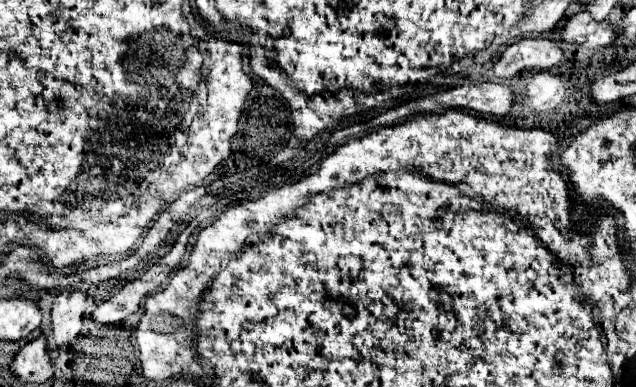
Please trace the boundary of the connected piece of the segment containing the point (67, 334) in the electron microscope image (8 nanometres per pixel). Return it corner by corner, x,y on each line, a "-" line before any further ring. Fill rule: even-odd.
64,290
56,294
52,304
52,330
56,346
70,344
84,326
88,294

